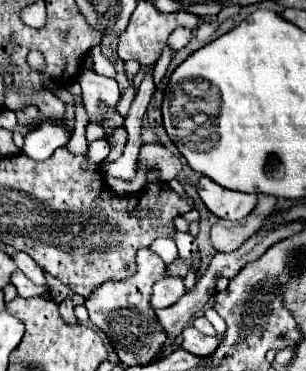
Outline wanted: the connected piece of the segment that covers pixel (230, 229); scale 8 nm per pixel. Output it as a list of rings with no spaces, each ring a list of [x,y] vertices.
[[[259,195],[259,201],[255,209],[241,221],[229,221],[229,219],[219,219],[211,227],[211,243],[217,251],[231,251],[241,247],[255,231],[261,229],[263,221],[275,213],[277,199],[271,195]]]

